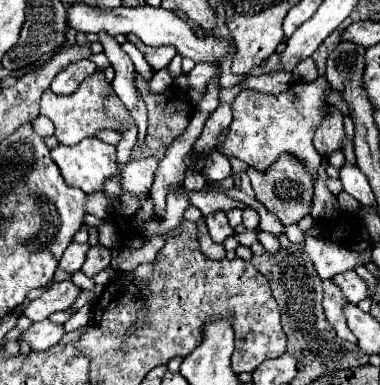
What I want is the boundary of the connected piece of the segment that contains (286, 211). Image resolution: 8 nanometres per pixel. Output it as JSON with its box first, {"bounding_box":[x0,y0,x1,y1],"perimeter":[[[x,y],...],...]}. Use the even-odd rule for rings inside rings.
{"bounding_box":[248,154,314,224],"perimeter":[[[282,154],[276,164],[272,164],[264,172],[256,172],[254,168],[248,168],[248,176],[252,180],[252,188],[256,192],[256,198],[280,218],[280,222],[294,224],[300,222],[306,214],[310,214],[312,208],[312,198],[314,198],[314,178],[312,174],[304,168],[302,160],[298,160],[292,154]]]}

